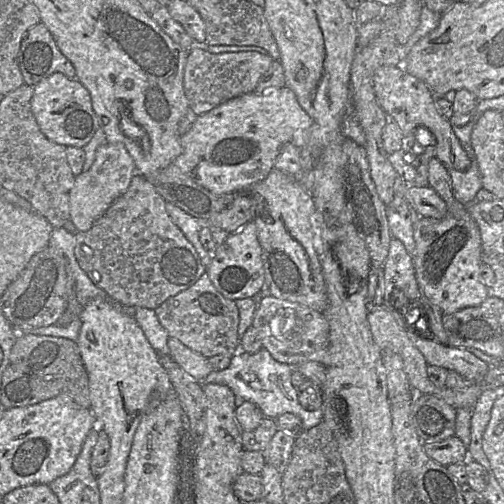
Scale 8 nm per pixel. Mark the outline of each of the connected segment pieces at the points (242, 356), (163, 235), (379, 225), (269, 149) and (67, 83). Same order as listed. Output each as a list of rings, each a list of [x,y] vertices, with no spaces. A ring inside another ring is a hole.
[[[239,345],[237,346],[237,353],[231,357],[231,362],[226,369],[220,371],[212,371],[205,377],[201,384],[216,383],[220,385],[228,386],[234,393],[237,406],[244,401],[254,403],[259,407],[264,417],[276,419],[278,416],[284,413],[292,413],[298,416],[302,421],[302,429],[309,430],[321,421],[323,421],[323,409],[320,408],[315,411],[308,411],[304,409],[298,400],[297,389],[291,383],[291,375],[294,369],[292,366],[276,361],[271,354],[264,348],[261,348],[254,354],[249,354],[241,351]]]
[[[140,174],[132,177],[127,190],[88,231],[74,235],[74,255],[79,267],[94,285],[124,307],[155,310],[207,271],[194,246],[168,215],[164,199]]]
[[[349,138],[344,139],[342,147],[347,156],[347,163],[343,169],[343,208],[339,214],[339,222],[351,224],[355,228],[369,251],[371,267],[382,268],[392,239],[386,216],[386,205],[379,198],[371,178],[365,148]]]
[[[282,86],[261,93],[249,92],[197,116],[190,129],[181,135],[182,152],[173,163],[214,195],[244,192],[268,175],[280,148],[292,141],[294,133],[308,129],[311,124],[312,118],[300,107],[290,88]]]
[[[59,72],[33,86],[31,111],[45,137],[66,147],[84,147],[99,128],[88,90],[76,78],[69,79]]]

